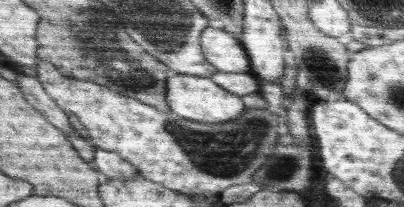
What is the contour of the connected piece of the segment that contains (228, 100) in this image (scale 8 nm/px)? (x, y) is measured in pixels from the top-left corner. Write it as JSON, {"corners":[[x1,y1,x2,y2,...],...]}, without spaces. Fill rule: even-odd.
{"corners":[[176,73,167,80,167,103,170,111,180,118,193,120,201,124,227,124,231,120,239,120,245,114,242,98,227,92,214,84,210,77,180,75]]}

